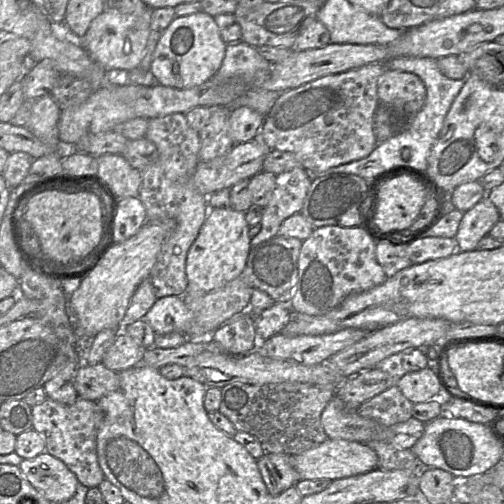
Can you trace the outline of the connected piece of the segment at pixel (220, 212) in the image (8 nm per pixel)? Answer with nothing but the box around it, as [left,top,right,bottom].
[185,207,251,291]

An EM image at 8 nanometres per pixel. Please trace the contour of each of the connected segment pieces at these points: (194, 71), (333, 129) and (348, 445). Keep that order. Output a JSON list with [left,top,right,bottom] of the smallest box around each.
[[151,12,227,89],[257,63,387,175],[290,438,378,480]]

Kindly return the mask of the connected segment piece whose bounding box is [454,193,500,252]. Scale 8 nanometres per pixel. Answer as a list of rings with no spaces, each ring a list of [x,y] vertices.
[[[486,196],[463,214],[456,236],[459,251],[472,251],[500,220],[497,207]]]

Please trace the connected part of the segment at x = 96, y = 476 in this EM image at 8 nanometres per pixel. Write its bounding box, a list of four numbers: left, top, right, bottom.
[32,397,105,489]

